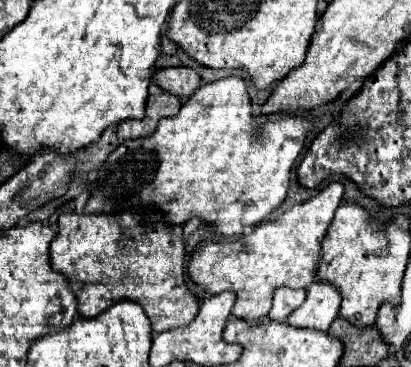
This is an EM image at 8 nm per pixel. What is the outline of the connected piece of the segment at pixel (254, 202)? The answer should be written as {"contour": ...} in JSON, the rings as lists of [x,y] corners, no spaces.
{"contour":[[[239,76],[203,84],[183,102],[177,116],[163,118],[159,122],[155,134],[149,138],[127,140],[111,152],[103,168],[91,178],[91,198],[85,212],[117,212],[117,208],[129,208],[143,202],[157,204],[157,208],[167,212],[169,222],[173,224],[185,224],[189,218],[199,216],[201,220],[215,224],[217,234],[223,236],[239,236],[249,226],[257,226],[283,204],[289,190],[289,172],[315,124],[305,116],[285,114],[259,122],[251,116],[251,106],[245,80]]]}

